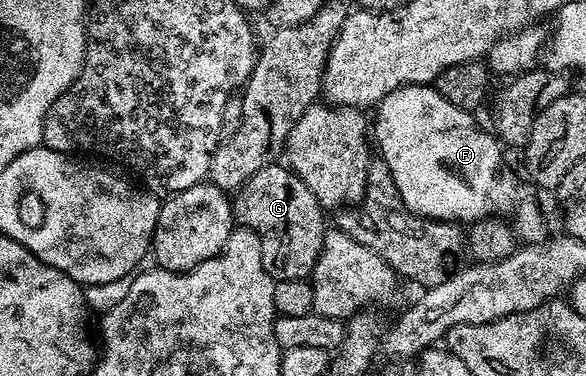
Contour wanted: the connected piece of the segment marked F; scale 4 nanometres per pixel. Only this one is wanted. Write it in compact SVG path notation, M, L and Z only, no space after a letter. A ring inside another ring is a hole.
M430 84L401 86L399 90L393 90L378 103L376 113L378 119L375 122L373 119L372 134L376 139L377 149L378 146L382 149L382 158L390 169L390 178L402 197L401 205L409 213L455 224L469 224L479 222L481 218L514 214L512 226L523 243L541 243L547 240L546 222L542 219L533 196L522 187L521 180L512 171L506 170L502 163L503 147L499 139L493 133L485 134L474 123L473 113L456 108L456 104L448 104L448 100L444 100L444 96L440 96Z

